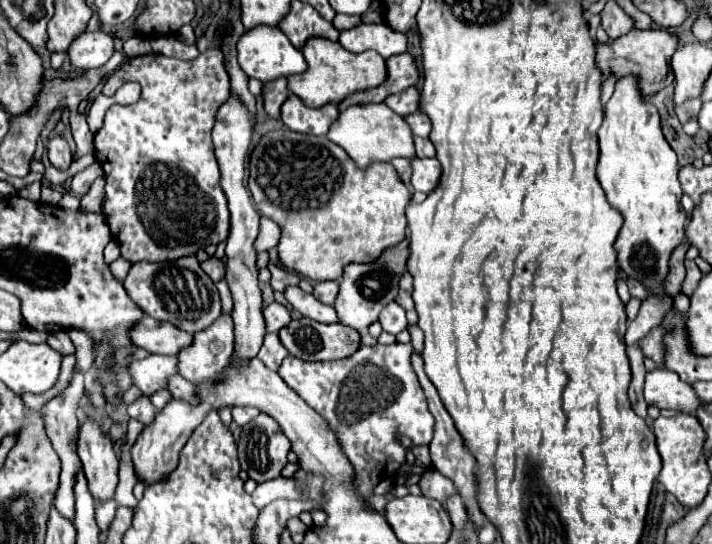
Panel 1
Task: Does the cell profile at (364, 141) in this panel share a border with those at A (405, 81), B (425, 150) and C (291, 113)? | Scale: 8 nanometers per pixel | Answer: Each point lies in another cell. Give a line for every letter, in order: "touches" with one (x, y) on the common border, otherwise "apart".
A: touches (361, 103)
B: touches (413, 145)
C: touches (331, 123)

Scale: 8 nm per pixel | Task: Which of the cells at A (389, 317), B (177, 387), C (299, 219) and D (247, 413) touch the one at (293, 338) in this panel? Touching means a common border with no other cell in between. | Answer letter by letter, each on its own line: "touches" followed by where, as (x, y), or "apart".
A: apart
B: apart
C: apart
D: apart

